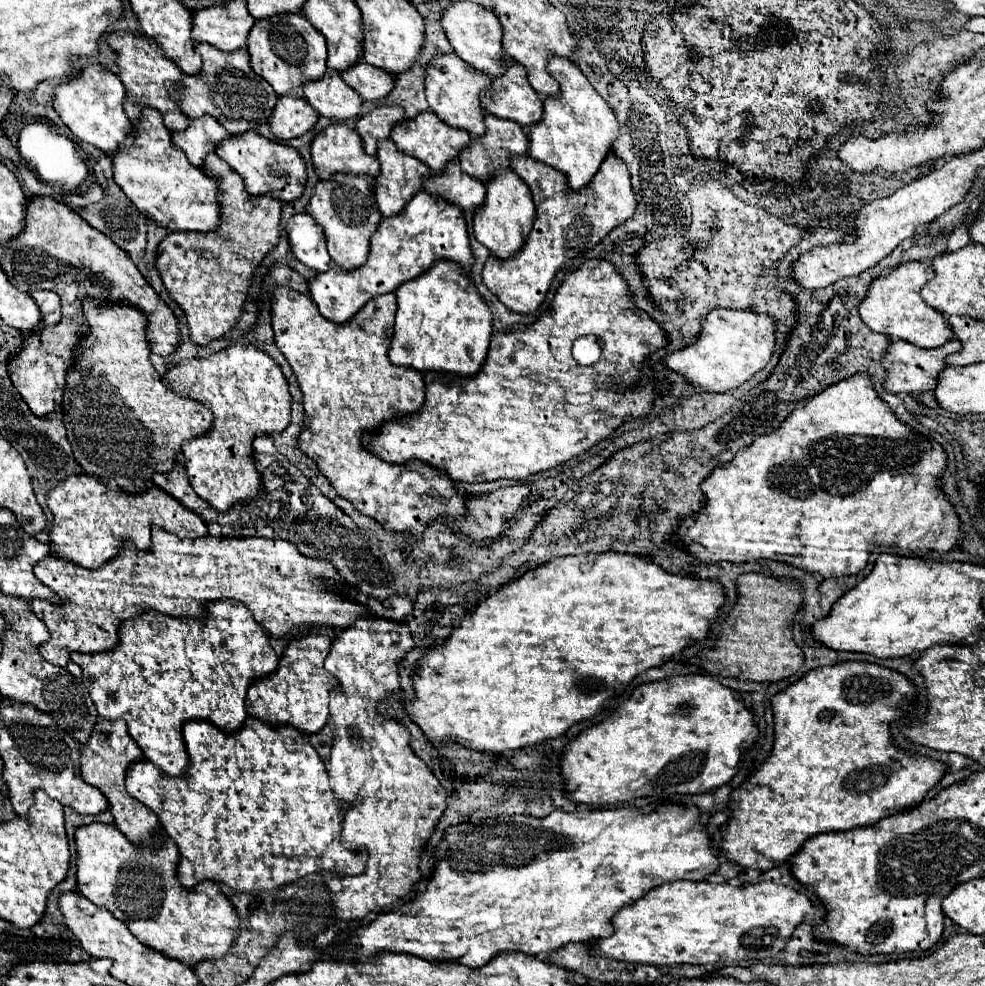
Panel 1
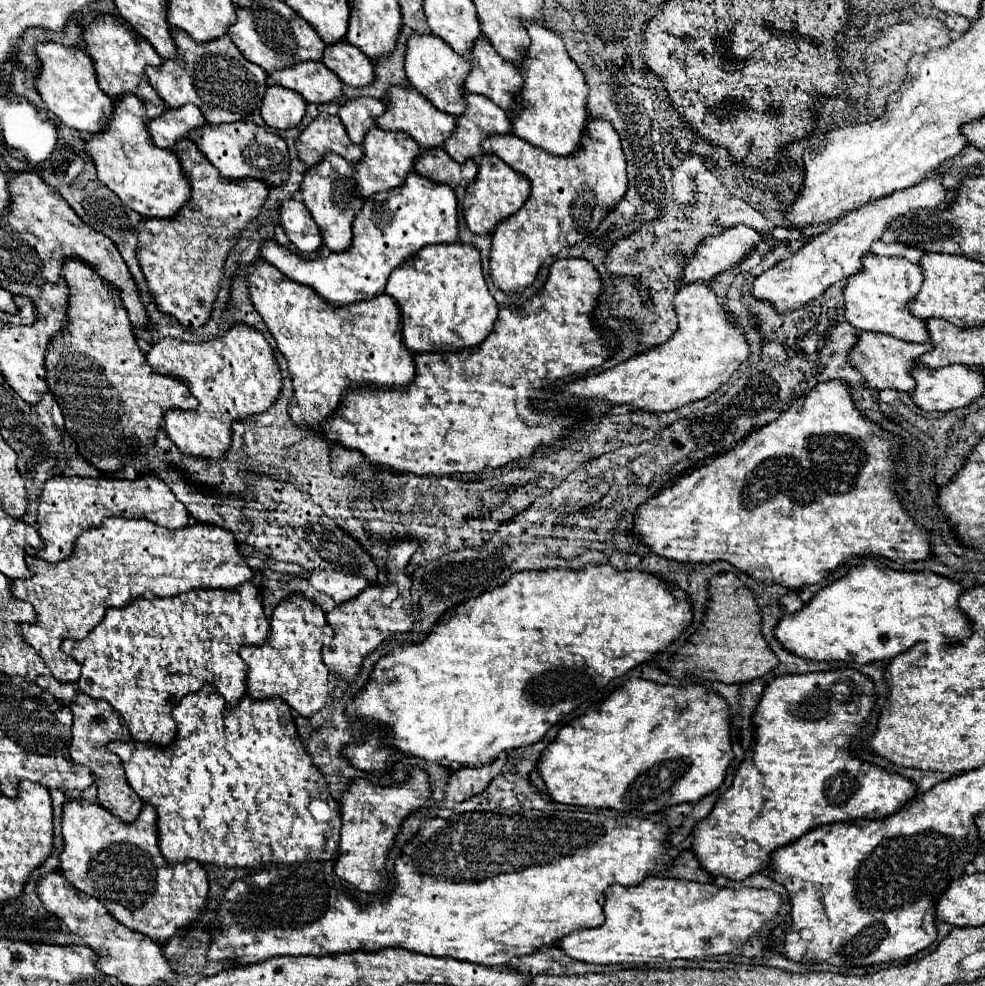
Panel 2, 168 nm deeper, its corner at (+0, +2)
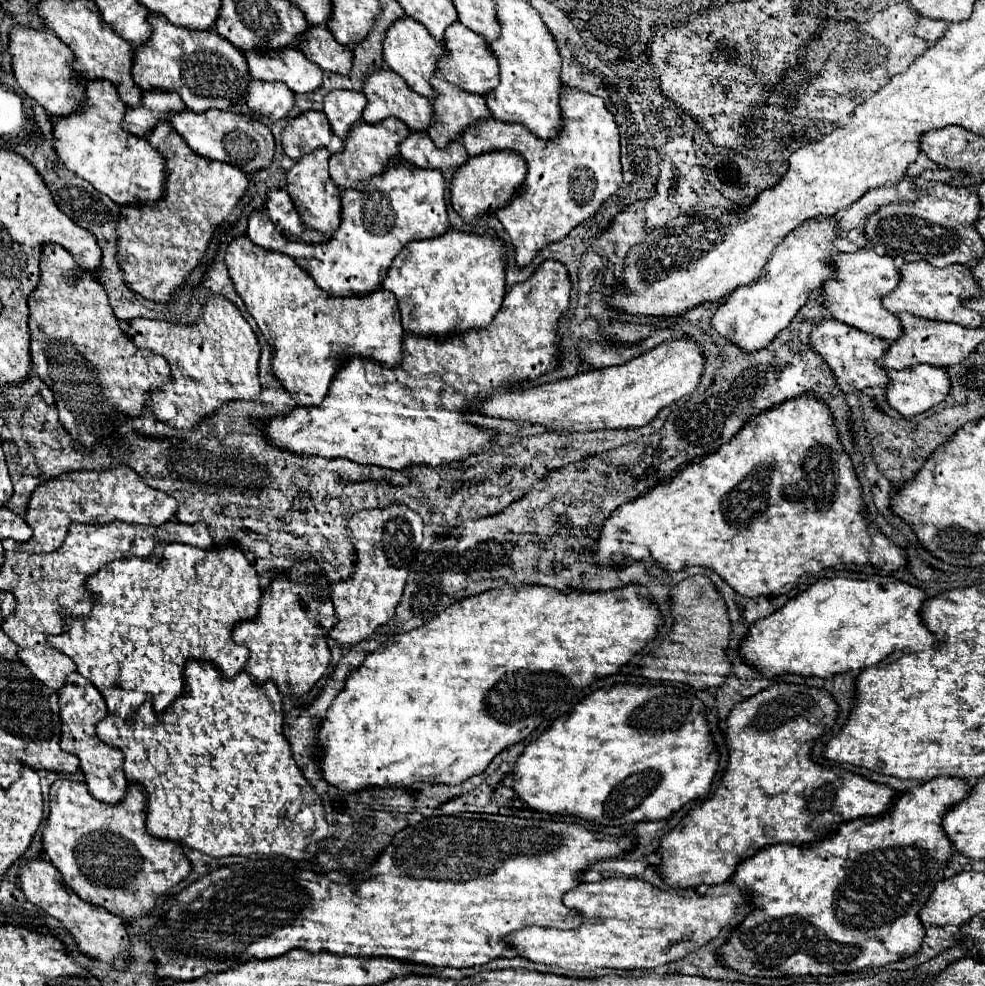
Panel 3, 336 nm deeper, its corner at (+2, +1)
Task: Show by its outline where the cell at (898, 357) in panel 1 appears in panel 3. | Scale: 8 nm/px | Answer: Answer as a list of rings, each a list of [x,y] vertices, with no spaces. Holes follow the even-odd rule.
[[[823,319],[811,333],[811,345],[829,363],[829,367],[837,375],[837,383],[843,393],[855,393],[855,389],[863,391],[863,389],[875,387],[875,385],[879,385],[879,387],[889,385],[887,371],[883,367],[879,367],[879,363],[877,363],[889,349],[887,339],[877,339],[875,335],[869,335],[861,329],[839,323],[835,319]]]

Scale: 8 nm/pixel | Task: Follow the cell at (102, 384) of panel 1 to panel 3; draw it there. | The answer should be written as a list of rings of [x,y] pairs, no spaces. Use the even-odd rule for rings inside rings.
[[[45,243],[41,255],[41,281],[29,297],[29,309],[31,359],[35,371],[55,395],[61,425],[89,453],[93,451],[93,445],[101,441],[101,435],[97,435],[97,425],[103,425],[109,417],[119,413],[127,417],[139,417],[149,401],[151,391],[159,385],[173,383],[169,363],[151,351],[139,351],[129,341],[129,337],[121,331],[113,309],[109,307],[109,297],[105,295],[101,283],[91,273],[77,267],[71,253],[61,245]]]

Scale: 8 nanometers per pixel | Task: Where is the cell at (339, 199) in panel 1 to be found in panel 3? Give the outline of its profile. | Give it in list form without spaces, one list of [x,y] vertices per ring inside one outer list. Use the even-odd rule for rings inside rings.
[[[325,147],[303,155],[301,161],[297,161],[285,181],[287,181],[287,191],[301,215],[301,221],[305,223],[305,227],[315,229],[323,235],[333,235],[333,231],[341,225],[341,191],[337,189],[337,185],[331,181],[329,173],[327,173],[327,165],[329,165],[329,151]]]

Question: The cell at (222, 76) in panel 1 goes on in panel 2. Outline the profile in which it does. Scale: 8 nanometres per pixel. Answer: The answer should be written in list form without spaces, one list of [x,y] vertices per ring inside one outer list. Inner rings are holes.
[[[171,28],[171,36],[179,50],[177,58],[163,60],[161,66],[147,66],[149,82],[167,106],[179,108],[195,104],[211,124],[253,120],[253,116],[261,122],[259,104],[267,88],[267,74],[263,68],[249,62],[235,48],[231,38],[227,38],[227,34],[211,42],[195,42],[189,34],[183,34],[183,30]]]

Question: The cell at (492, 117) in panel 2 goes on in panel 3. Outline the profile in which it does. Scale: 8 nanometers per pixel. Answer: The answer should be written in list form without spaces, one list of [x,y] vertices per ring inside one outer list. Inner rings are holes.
[[[435,75],[431,85],[439,93],[439,99],[433,101],[435,123],[427,131],[435,147],[449,147],[449,143],[457,141],[467,127],[491,117],[491,111],[481,95],[461,91],[441,79],[441,75]]]

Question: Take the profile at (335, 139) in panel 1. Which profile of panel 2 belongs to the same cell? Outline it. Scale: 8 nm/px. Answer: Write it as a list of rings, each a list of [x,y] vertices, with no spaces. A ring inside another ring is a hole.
[[[319,114],[297,138],[297,154],[303,164],[315,166],[323,152],[335,152],[353,164],[363,158],[361,146],[347,138],[339,116],[331,114]]]

